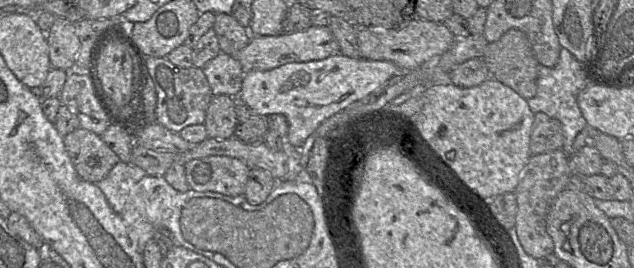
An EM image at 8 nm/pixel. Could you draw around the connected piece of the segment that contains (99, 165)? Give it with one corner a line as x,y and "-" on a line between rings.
79,127
63,139
78,176
86,182
96,184
102,181
120,161
100,135
87,129

